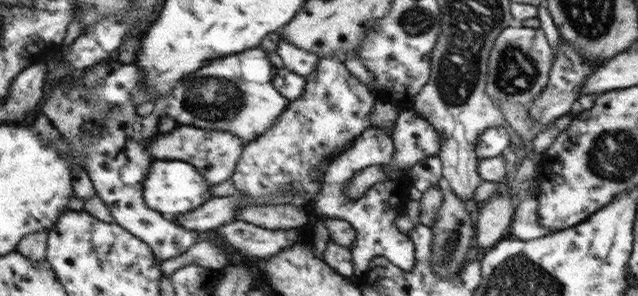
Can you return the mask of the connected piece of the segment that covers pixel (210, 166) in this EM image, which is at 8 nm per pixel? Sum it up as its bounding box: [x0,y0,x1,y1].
[150,124,246,186]

